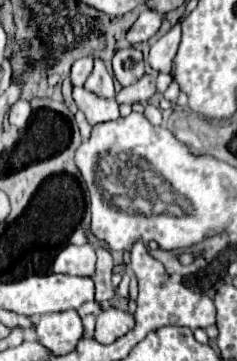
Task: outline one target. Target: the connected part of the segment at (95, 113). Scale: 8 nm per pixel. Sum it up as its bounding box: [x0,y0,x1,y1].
[72,88,120,126]

